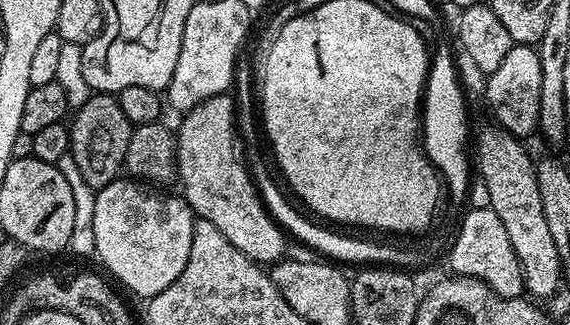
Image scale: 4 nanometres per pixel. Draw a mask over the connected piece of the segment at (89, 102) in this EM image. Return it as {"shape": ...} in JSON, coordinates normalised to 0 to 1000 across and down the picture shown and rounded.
{"shape":[[[193,286],[163,289],[133,335],[130,357],[128,375],[121,382],[121,474],[130,486],[151,566],[163,585],[177,582],[204,551],[218,520],[218,486],[225,471],[226,425],[232,422],[235,391],[214,348],[207,298]]]}

